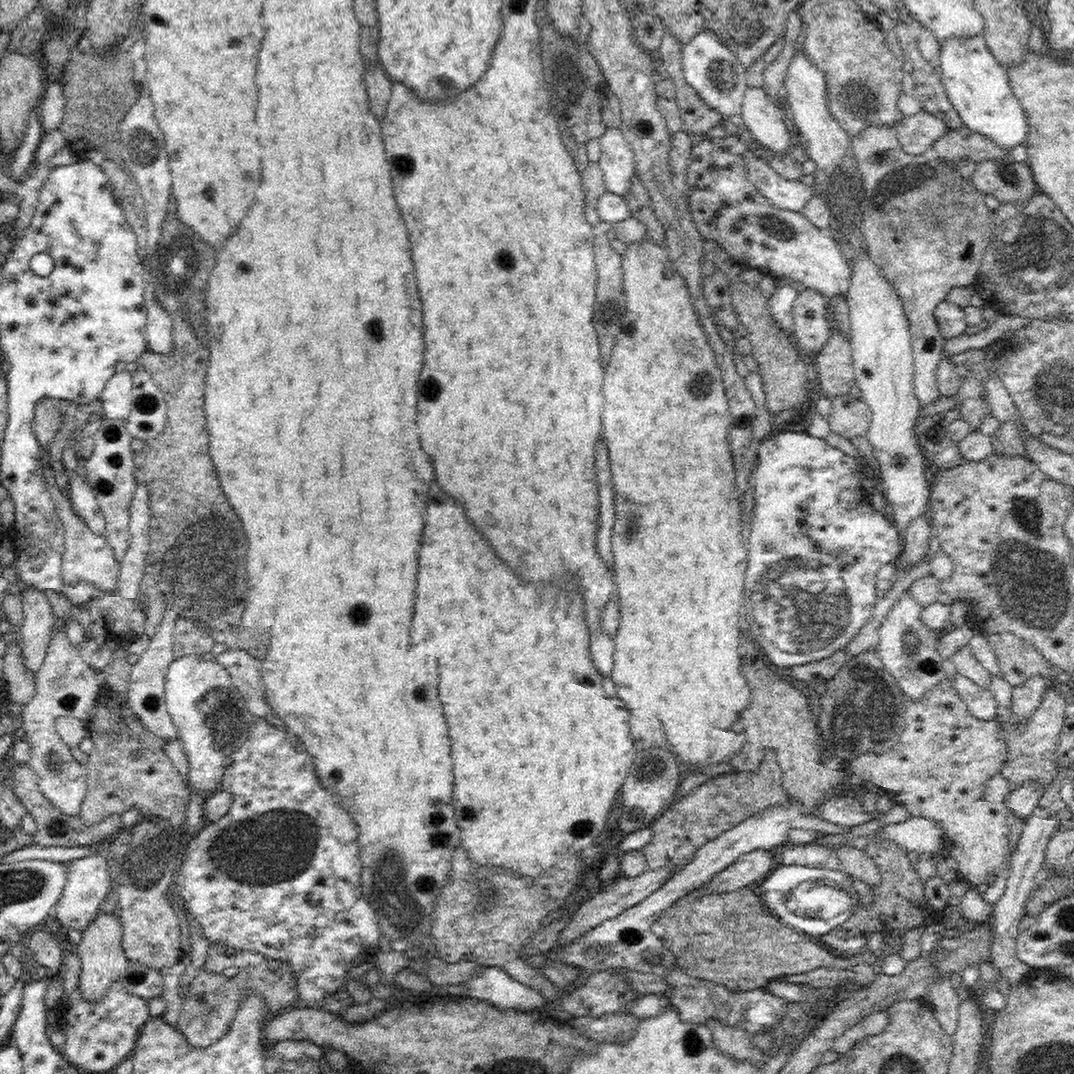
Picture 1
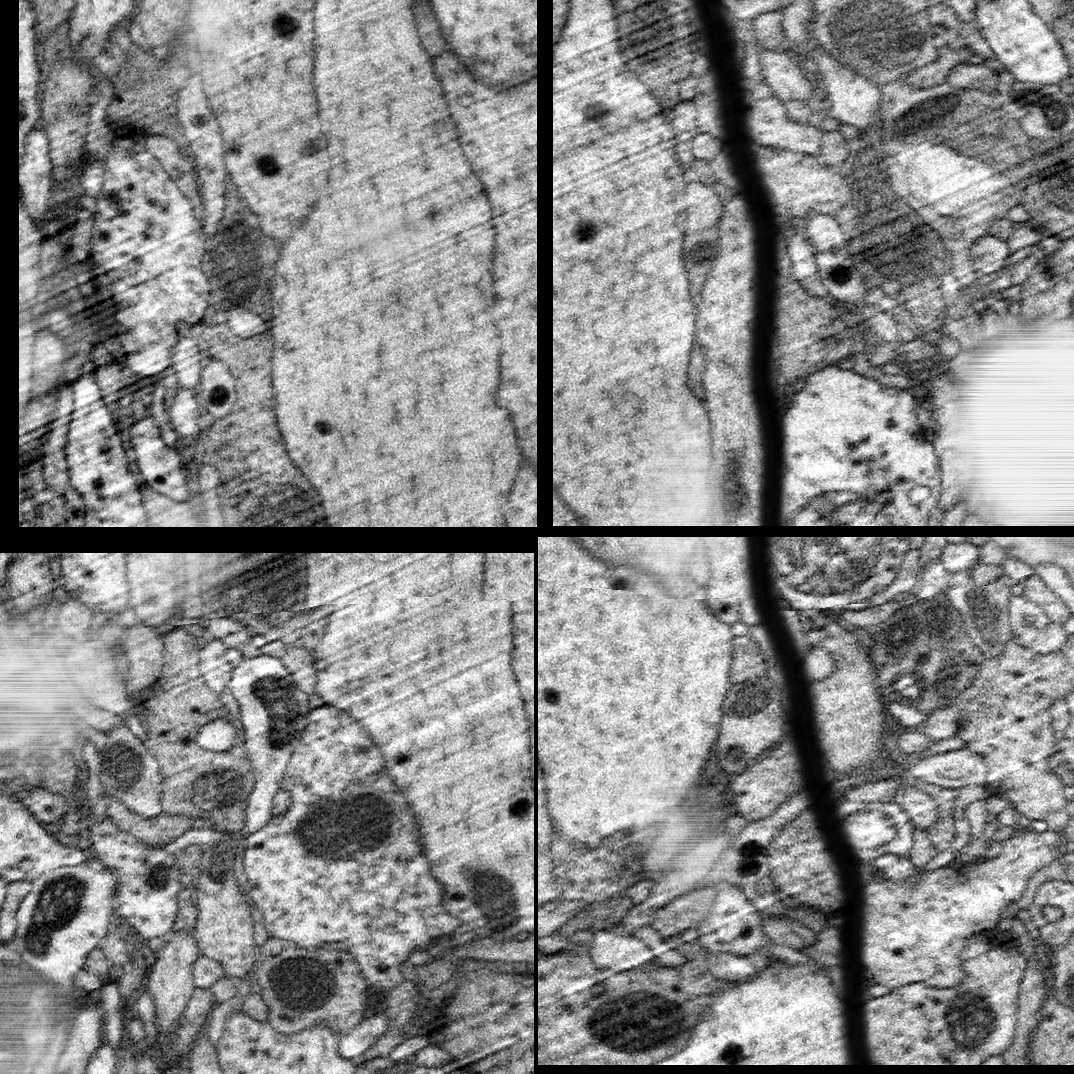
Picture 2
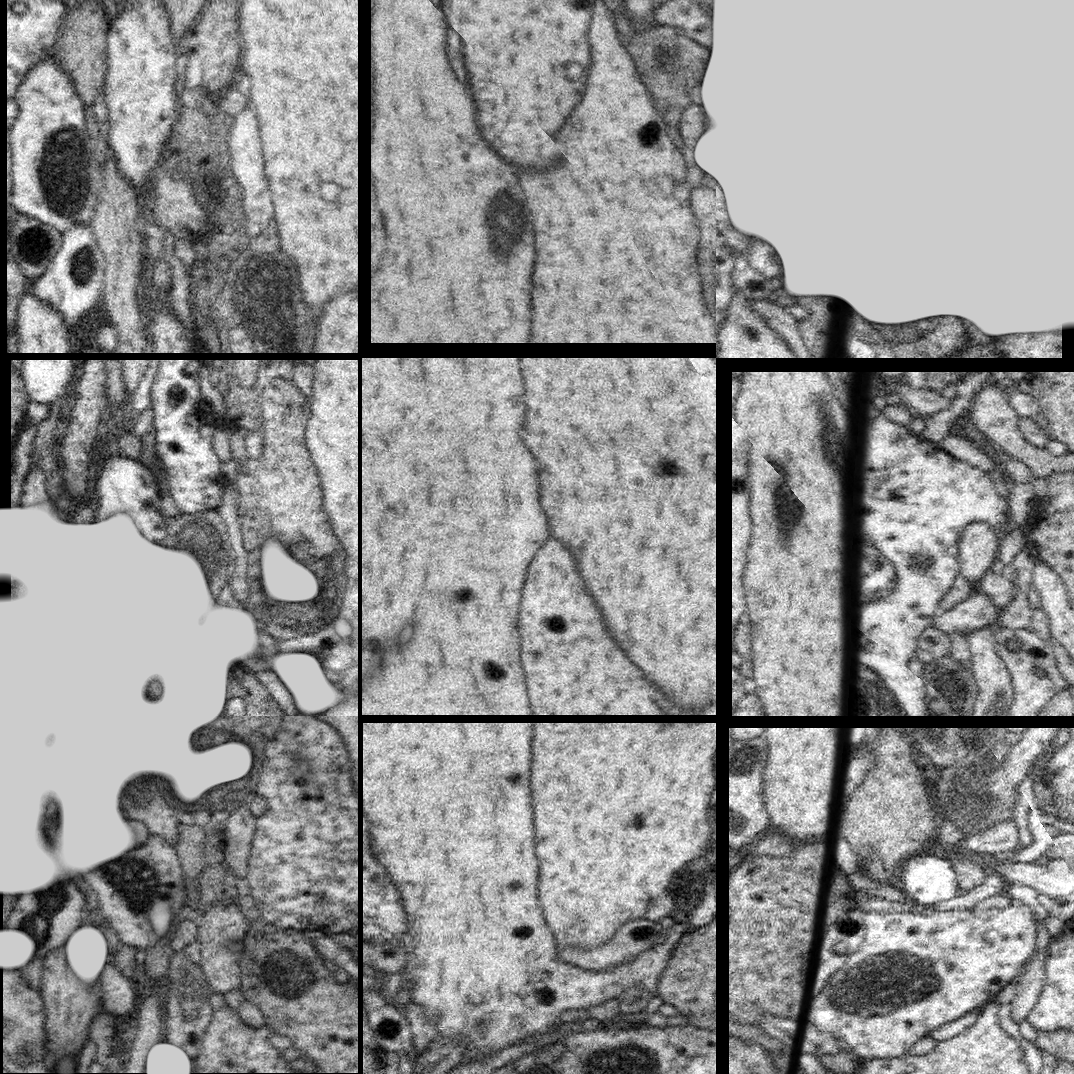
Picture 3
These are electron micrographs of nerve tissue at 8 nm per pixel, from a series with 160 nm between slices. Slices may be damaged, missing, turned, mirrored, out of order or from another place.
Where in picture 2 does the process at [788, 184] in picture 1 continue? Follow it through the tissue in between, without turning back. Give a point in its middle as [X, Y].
[762, 119]

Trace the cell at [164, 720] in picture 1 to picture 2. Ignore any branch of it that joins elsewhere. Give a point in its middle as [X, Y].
[216, 670]

